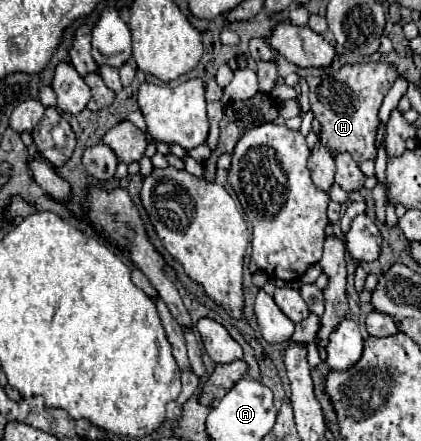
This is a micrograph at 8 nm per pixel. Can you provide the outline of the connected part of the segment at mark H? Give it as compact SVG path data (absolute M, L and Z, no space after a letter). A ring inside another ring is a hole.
M357 63L339 71L325 71L319 77L307 77L309 101L315 119L321 123L319 143L331 153L351 153L357 163L375 159L375 131L379 125L379 107L397 79L397 69L389 63Z

